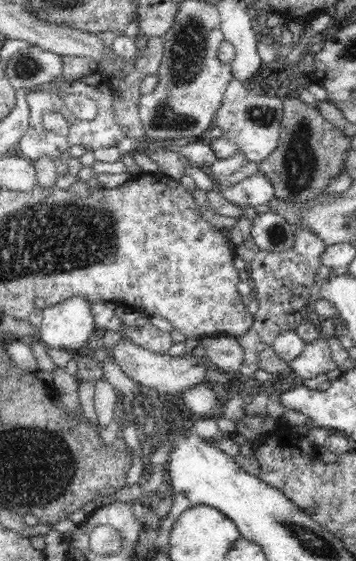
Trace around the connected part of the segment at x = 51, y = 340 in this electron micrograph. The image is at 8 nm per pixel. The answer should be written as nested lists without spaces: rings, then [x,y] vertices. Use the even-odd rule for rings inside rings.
[[[77,294],[62,303],[45,307],[37,340],[49,349],[78,353],[88,335],[96,330],[91,305]]]

